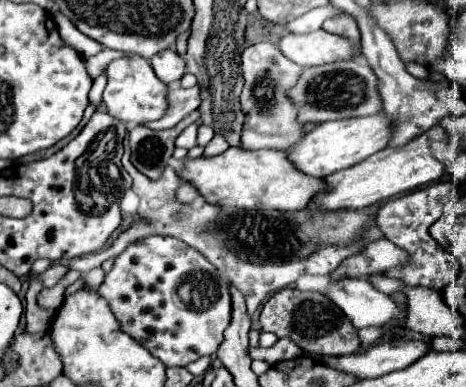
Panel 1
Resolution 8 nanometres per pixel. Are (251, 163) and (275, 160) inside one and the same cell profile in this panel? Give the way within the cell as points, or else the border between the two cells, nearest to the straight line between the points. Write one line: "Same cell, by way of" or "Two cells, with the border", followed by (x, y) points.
Same cell, by way of (265, 169)

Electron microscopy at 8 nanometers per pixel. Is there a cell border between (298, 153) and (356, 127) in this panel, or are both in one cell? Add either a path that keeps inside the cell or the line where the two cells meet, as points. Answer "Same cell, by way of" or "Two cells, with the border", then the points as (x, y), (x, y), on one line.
Same cell, by way of (327, 147)

